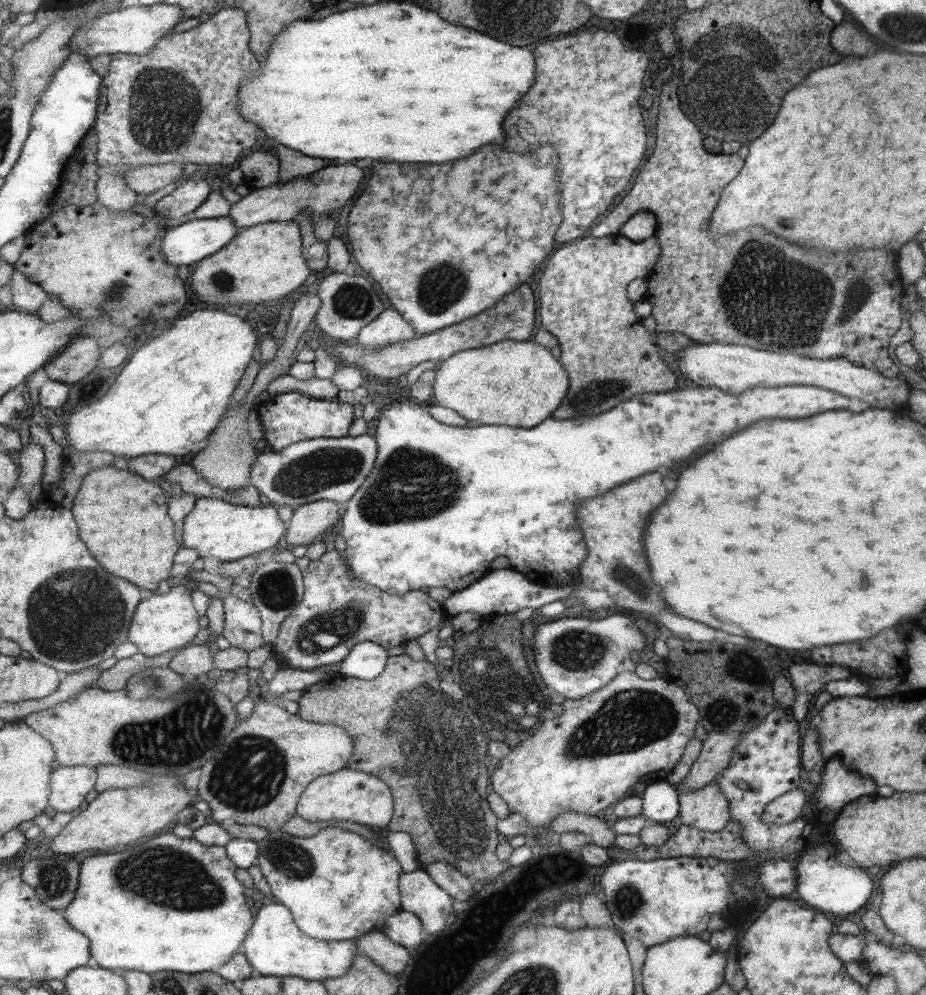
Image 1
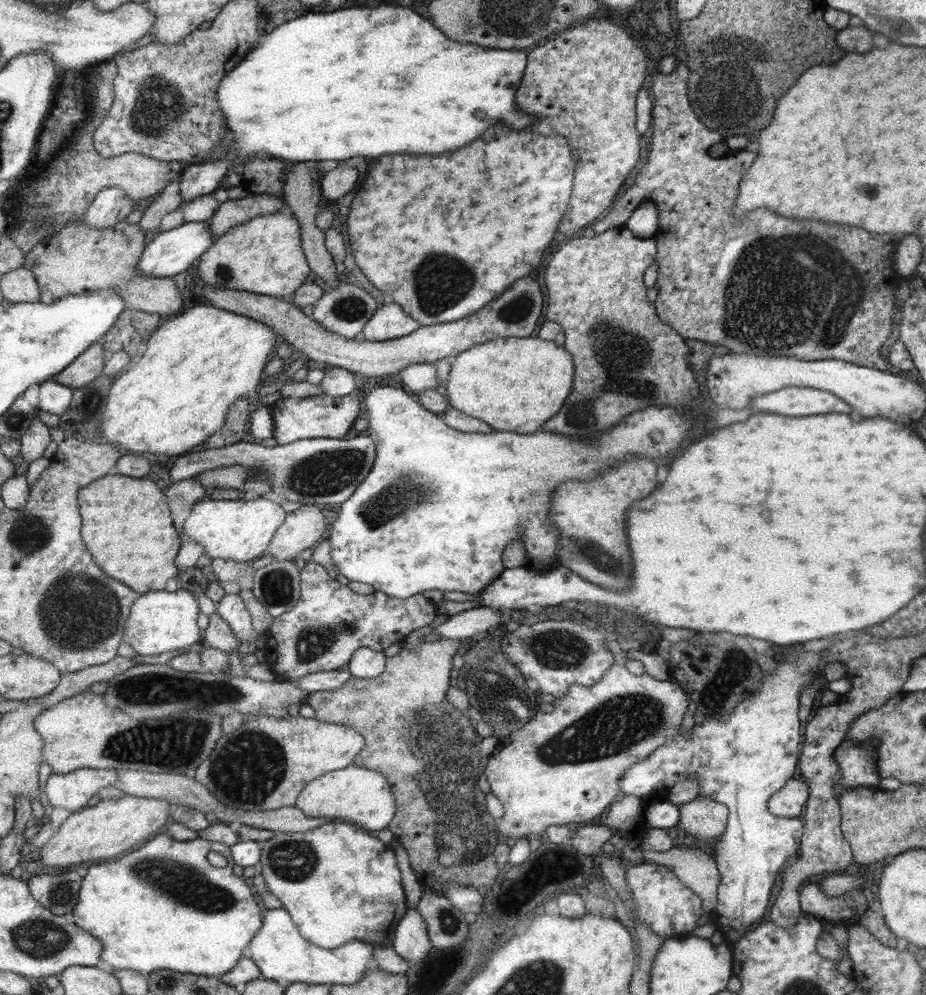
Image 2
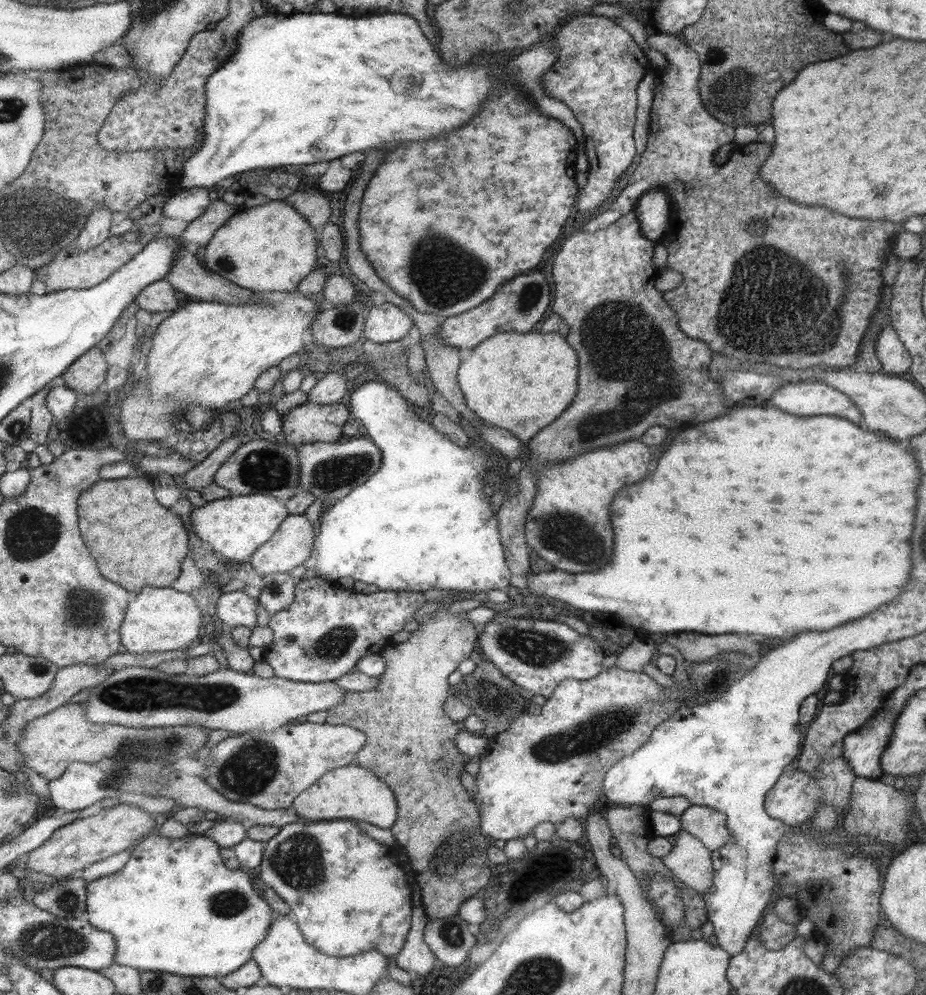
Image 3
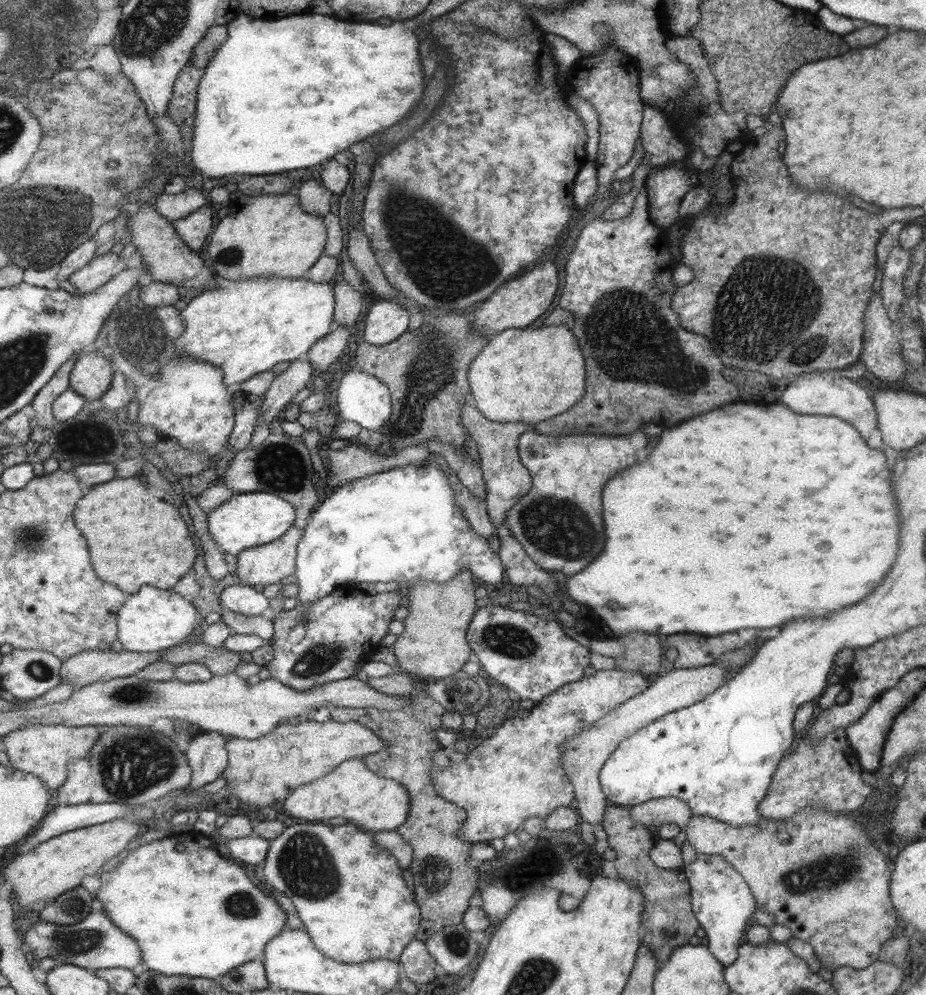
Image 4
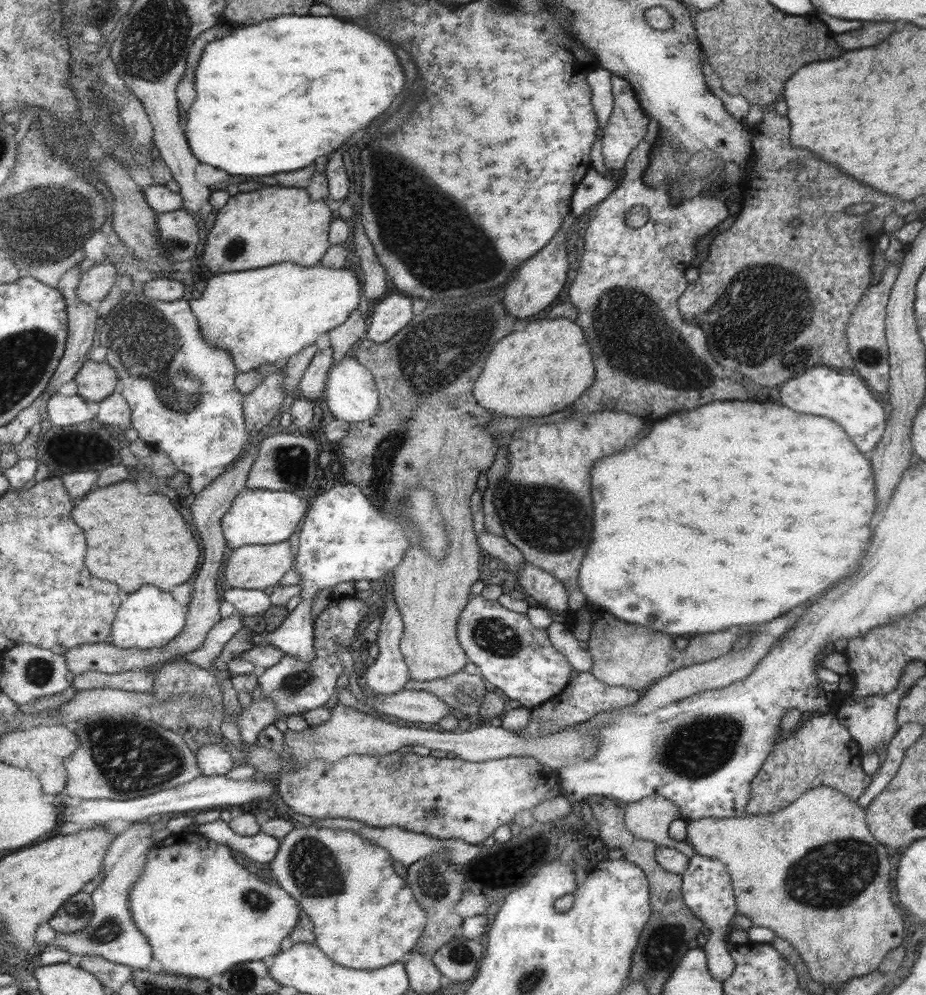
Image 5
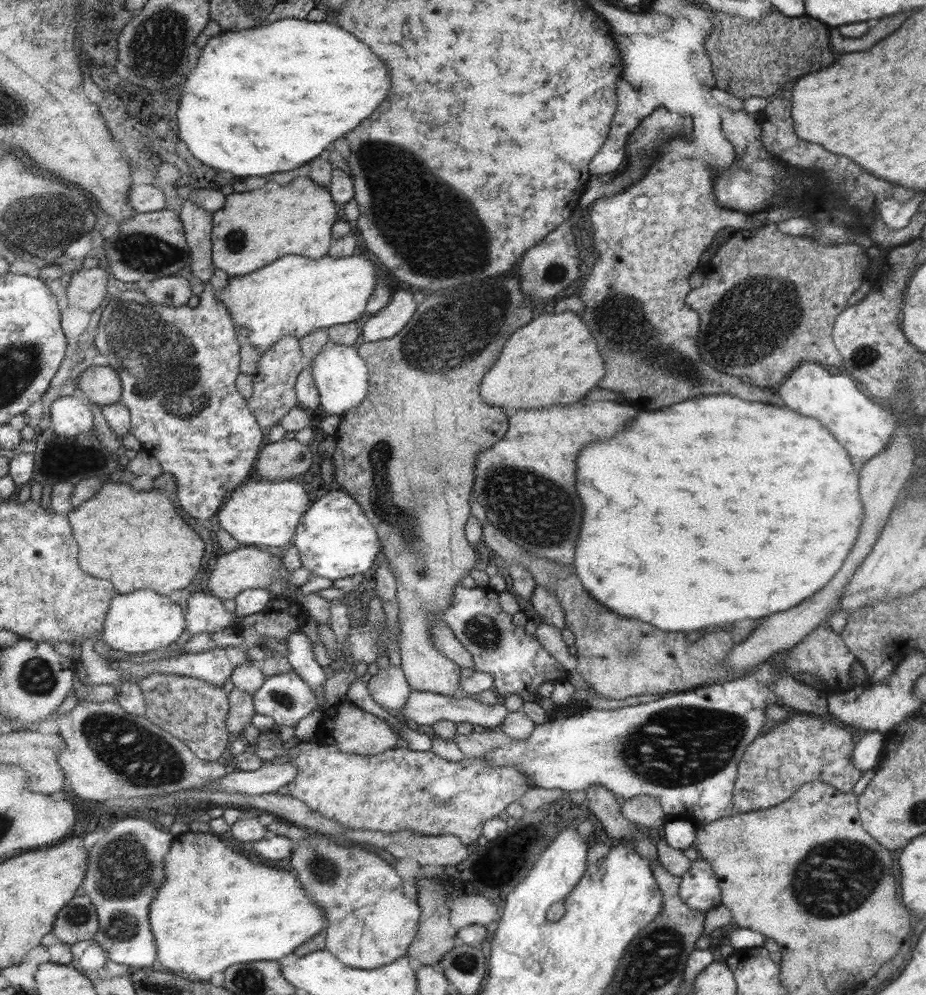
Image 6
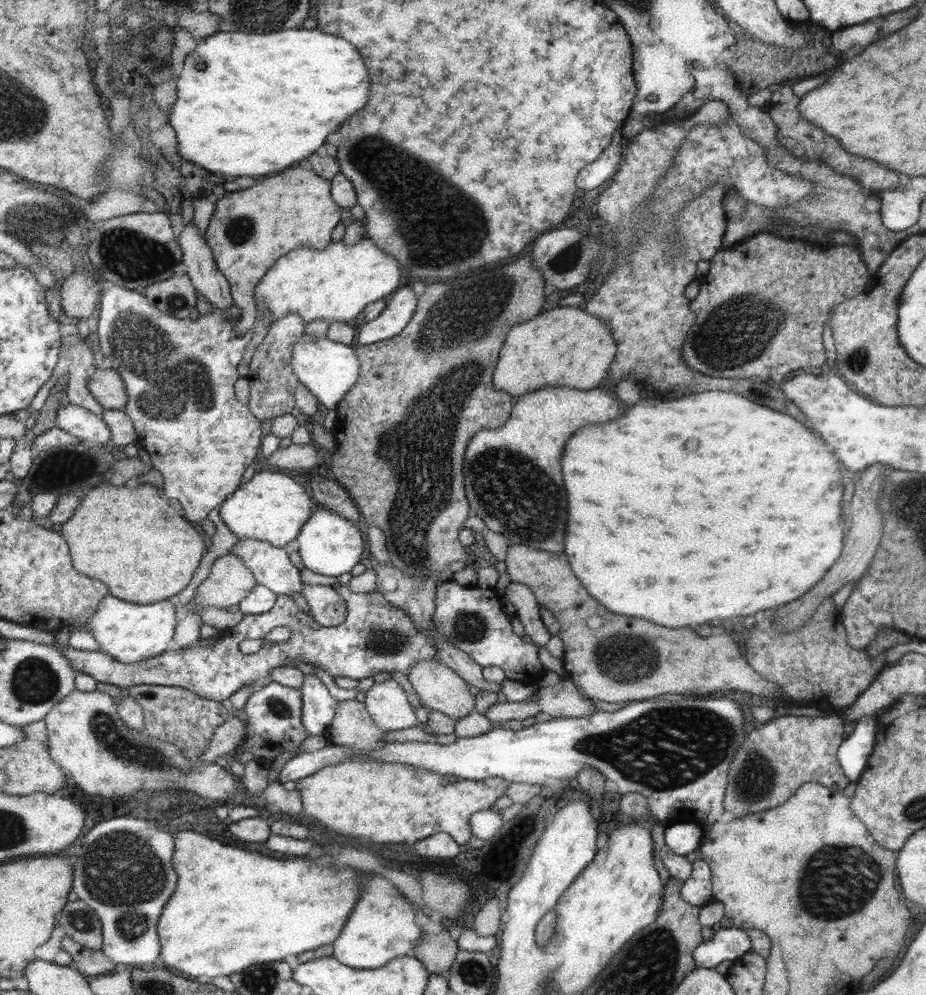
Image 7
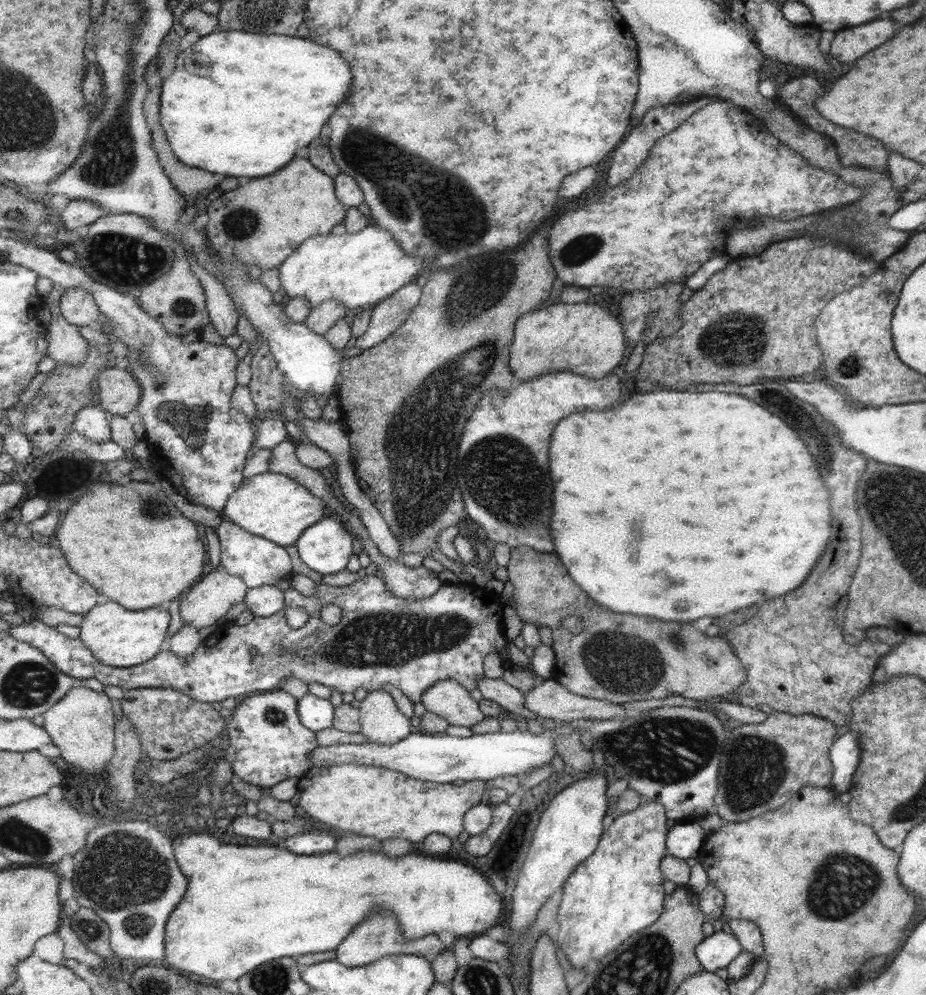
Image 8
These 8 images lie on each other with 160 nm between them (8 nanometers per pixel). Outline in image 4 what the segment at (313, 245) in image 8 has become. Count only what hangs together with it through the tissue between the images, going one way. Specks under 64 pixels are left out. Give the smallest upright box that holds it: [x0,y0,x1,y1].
[175,276,335,389]

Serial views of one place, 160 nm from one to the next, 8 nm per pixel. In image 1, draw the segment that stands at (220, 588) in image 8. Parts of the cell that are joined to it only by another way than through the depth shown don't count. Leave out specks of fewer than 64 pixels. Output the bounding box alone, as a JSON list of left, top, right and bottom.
[280,499,338,549]

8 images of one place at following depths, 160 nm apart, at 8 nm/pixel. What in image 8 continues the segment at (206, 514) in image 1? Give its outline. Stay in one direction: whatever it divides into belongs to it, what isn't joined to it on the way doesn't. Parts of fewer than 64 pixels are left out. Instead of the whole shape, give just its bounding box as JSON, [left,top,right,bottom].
[221,473,325,546]

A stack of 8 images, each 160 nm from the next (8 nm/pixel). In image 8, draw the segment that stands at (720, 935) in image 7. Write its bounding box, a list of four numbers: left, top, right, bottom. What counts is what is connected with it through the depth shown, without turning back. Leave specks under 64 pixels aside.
[695,930,741,973]

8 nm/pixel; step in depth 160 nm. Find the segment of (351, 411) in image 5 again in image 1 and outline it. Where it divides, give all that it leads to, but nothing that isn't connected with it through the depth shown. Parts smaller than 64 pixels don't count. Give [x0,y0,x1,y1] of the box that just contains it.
[340,385,847,596]

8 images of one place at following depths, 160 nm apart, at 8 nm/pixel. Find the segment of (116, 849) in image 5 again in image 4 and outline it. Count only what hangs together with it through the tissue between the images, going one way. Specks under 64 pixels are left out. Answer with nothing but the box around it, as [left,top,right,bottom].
[24,906,139,972]

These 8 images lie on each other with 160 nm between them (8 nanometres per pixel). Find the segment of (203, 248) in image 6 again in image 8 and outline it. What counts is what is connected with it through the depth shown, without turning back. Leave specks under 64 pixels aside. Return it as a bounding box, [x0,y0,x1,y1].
[186,249,238,338]

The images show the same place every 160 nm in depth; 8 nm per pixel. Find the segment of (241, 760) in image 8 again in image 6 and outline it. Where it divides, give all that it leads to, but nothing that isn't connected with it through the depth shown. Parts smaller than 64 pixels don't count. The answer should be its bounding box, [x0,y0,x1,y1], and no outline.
[253,671,316,727]

